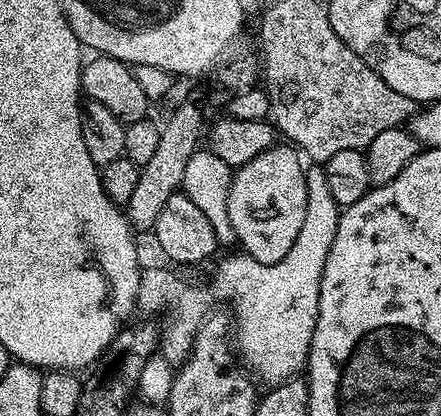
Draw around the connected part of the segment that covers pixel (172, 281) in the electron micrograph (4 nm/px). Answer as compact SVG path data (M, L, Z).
M310 164L305 170L305 180L306 216L294 244L281 261L265 263L244 253L231 255L218 265L210 290L185 283L165 269L146 268L142 272L138 308L147 311L165 305L167 317L159 333L159 353L172 366L180 366L188 359L194 337L210 312L215 294L221 299L229 298L235 351L239 359L241 354L240 362L254 376L257 374L265 385L276 385L306 370L311 337L318 319L319 281L323 277L327 253L331 253L331 241L335 241L341 211L328 188L322 164Z

